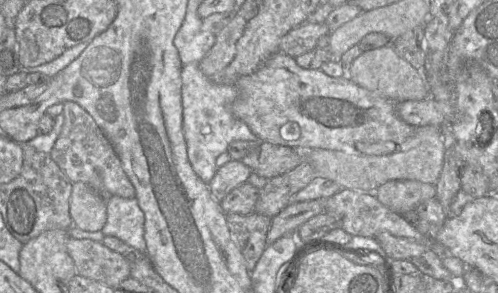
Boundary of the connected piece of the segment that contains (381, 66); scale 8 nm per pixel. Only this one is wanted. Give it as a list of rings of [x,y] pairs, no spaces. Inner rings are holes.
[[[392,44],[363,52],[348,67],[347,76],[359,86],[395,102],[429,97],[429,87],[422,72],[402,58]]]

